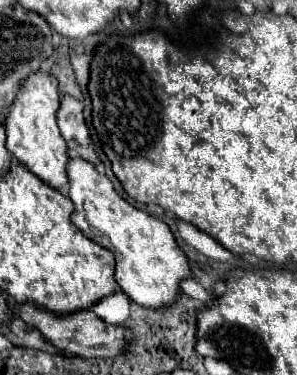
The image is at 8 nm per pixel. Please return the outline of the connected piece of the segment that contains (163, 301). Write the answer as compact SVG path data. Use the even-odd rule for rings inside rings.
M69 159L67 163L67 175L69 175L69 197L75 203L75 213L73 213L73 223L85 233L85 237L93 239L95 243L99 243L101 247L107 247L109 251L113 251L115 255L115 281L119 283L121 291L135 301L141 307L147 309L159 309L159 307L167 307L167 303L175 301L175 295L179 295L179 283L191 277L191 269L189 269L189 259L183 253L183 249L177 245L171 229L167 223L163 223L161 219L151 217L149 213L129 205L119 193L115 193L113 183L101 173L97 171L91 163L83 161L83 159Z

